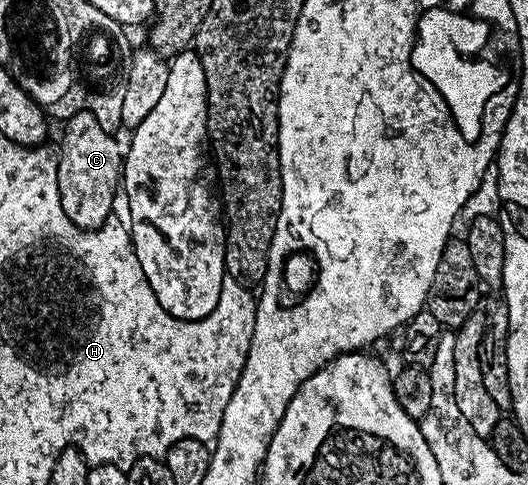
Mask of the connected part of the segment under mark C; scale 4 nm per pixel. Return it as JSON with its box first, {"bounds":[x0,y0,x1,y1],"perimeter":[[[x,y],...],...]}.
{"bounds":[57,127,123,231],"perimeter":[[[96,127],[69,129],[61,137],[57,182],[63,211],[75,227],[97,231],[110,220],[113,196],[118,196],[123,181],[123,145],[114,134]]]}

